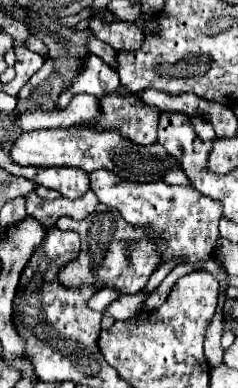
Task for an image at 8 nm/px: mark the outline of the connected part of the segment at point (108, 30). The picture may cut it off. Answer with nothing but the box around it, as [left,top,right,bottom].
[88,16,144,50]

